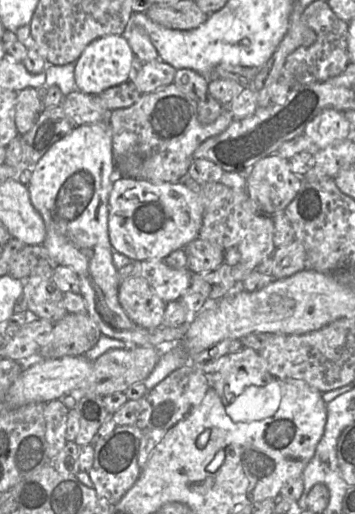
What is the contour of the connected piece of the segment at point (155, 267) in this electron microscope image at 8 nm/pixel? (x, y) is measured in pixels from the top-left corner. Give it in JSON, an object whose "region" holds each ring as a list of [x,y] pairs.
{"region":[[[162,260],[134,262],[136,275],[143,278],[155,294],[164,302],[180,300],[191,286],[191,273],[188,270],[174,269]]]}

